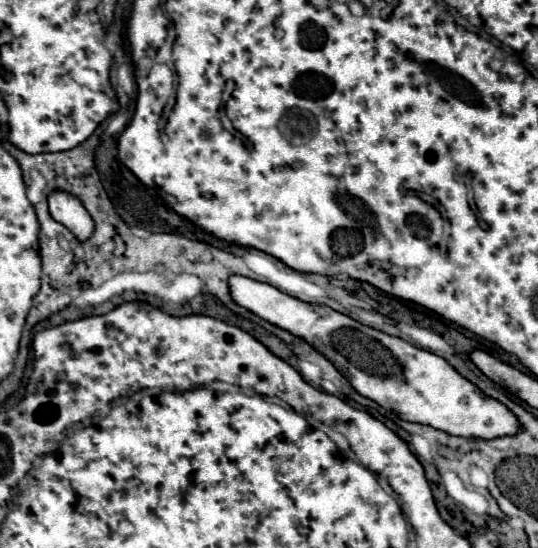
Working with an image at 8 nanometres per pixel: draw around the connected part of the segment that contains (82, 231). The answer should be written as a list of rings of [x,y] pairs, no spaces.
[[[53,190],[47,198],[49,202],[49,214],[67,226],[79,240],[87,240],[87,236],[93,234],[93,218],[85,210],[85,206],[79,202],[79,198],[67,190]]]

